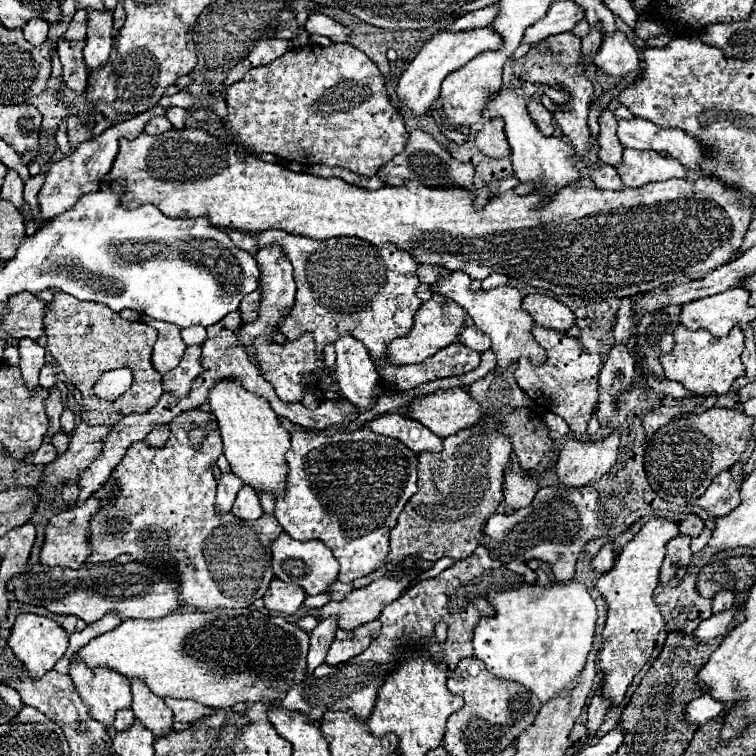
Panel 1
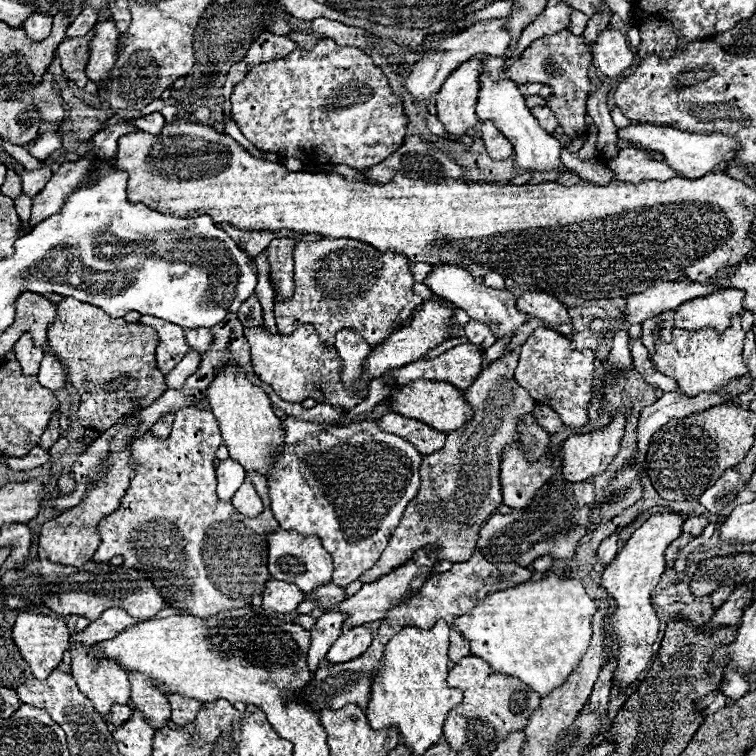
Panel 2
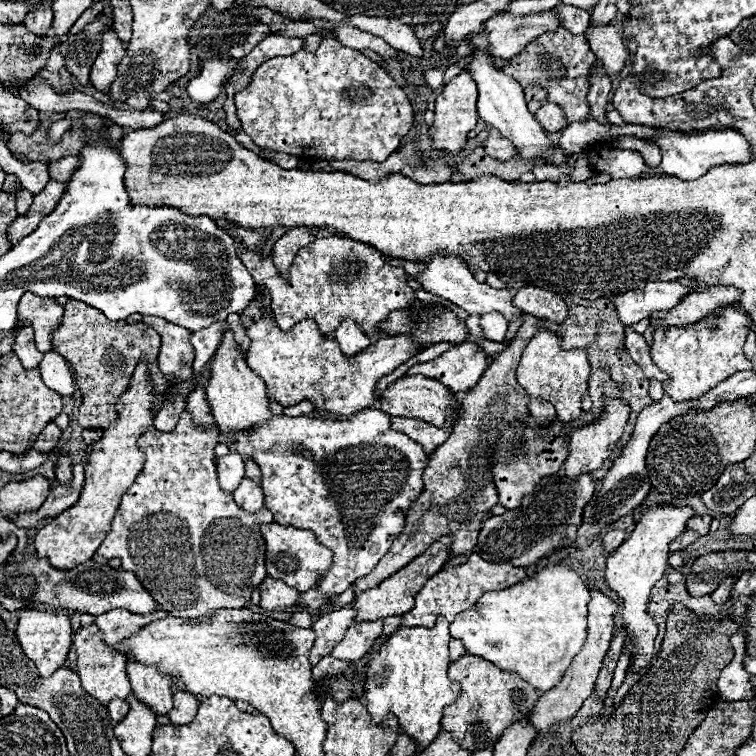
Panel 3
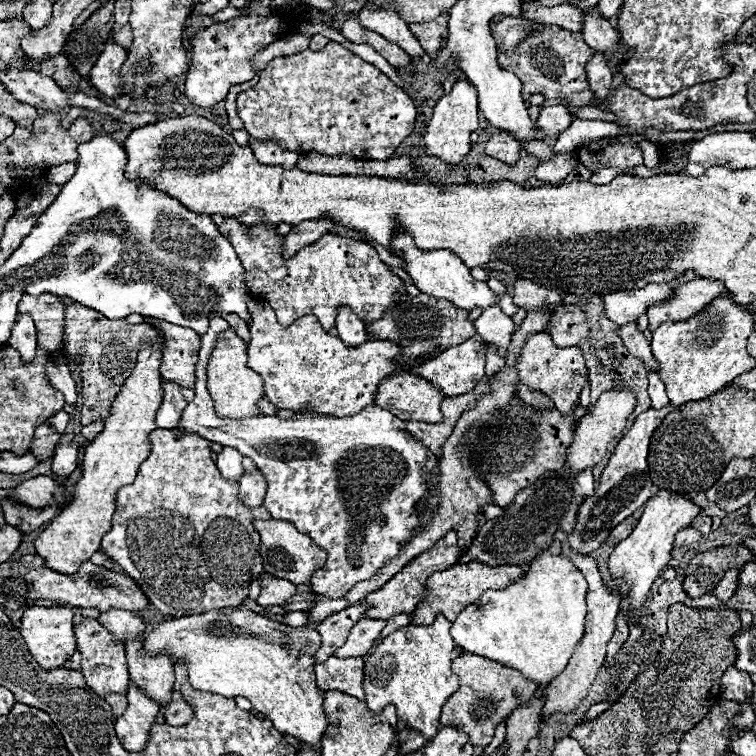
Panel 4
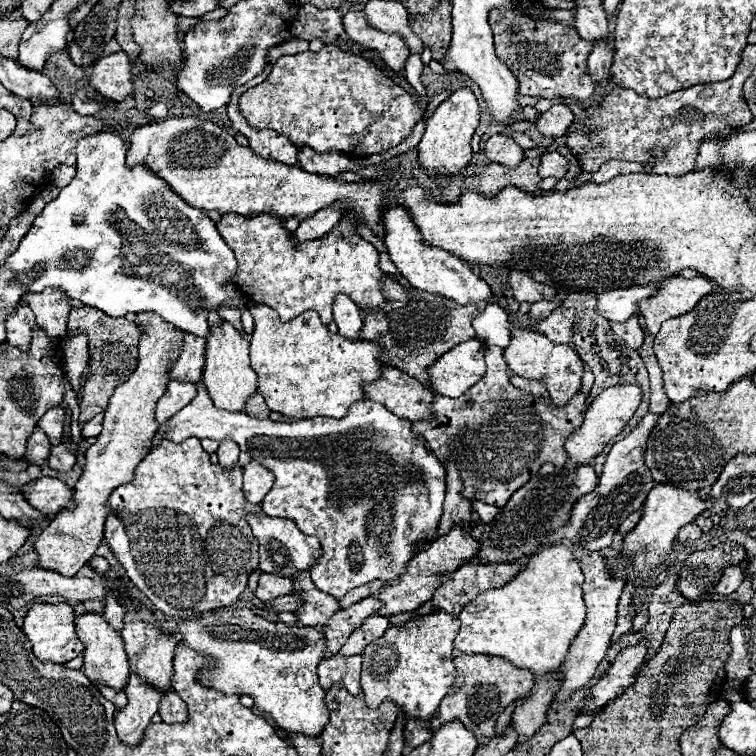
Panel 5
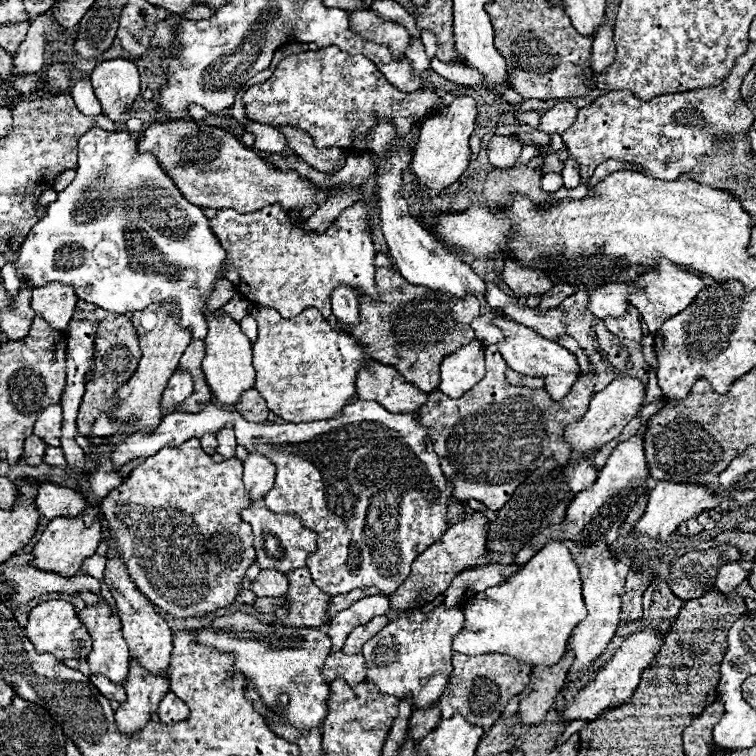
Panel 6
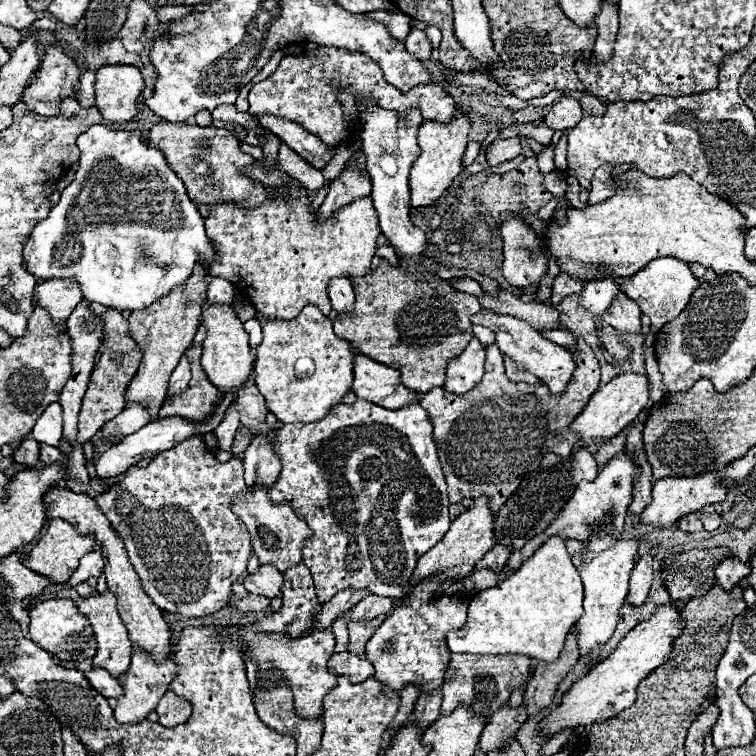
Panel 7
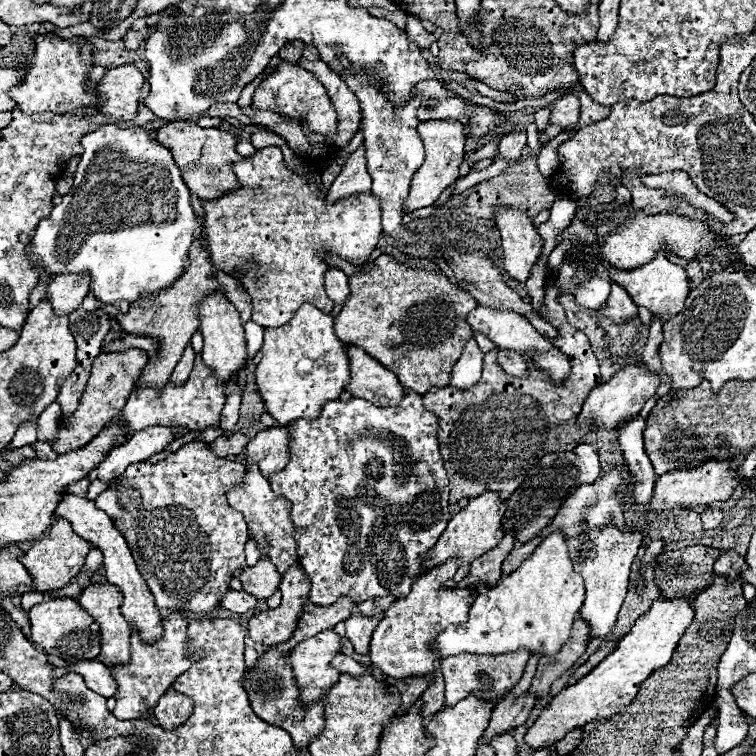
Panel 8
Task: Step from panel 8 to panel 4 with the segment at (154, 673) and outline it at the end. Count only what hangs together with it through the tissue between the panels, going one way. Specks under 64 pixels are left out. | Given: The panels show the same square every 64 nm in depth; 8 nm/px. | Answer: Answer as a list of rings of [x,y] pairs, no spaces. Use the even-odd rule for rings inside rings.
[[[132,682],[126,696],[128,696],[128,708],[116,720],[116,734],[128,752],[130,750],[142,752],[148,744],[150,728],[154,726],[160,708],[154,700],[146,698],[146,694],[140,692]]]

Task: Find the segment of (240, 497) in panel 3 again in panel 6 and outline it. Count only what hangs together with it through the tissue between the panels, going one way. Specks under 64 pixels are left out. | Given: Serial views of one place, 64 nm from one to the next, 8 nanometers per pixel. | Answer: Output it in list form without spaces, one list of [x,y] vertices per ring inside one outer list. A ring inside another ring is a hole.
[[[250,454],[244,462],[244,488],[250,500],[264,498],[268,490],[274,486],[276,468],[274,464],[260,454]]]

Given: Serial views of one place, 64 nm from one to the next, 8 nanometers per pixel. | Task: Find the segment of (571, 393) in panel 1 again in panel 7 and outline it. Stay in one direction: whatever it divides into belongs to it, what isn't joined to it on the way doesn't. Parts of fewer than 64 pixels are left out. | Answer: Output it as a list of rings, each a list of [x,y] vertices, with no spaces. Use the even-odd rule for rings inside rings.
[[[480,312],[476,316],[472,316],[472,322],[474,324],[482,324],[482,326],[488,326],[496,332],[496,346],[500,348],[500,352],[504,356],[508,356],[510,360],[514,360],[518,366],[522,366],[524,370],[528,370],[530,374],[538,376],[542,382],[546,382],[546,386],[550,388],[550,392],[554,394],[560,394],[566,390],[568,382],[572,380],[572,374],[576,370],[576,364],[572,360],[572,354],[550,342],[548,338],[544,338],[538,330],[534,330],[530,324],[526,324],[524,320],[520,318],[514,318],[514,316],[508,316],[508,314],[494,314],[494,312]]]

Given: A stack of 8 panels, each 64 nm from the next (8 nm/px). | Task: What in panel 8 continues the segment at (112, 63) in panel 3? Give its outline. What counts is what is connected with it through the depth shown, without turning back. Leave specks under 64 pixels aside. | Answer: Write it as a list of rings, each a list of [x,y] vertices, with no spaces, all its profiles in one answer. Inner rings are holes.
[[[134,64],[106,68],[104,78],[98,84],[98,94],[104,98],[100,114],[116,120],[134,120],[138,114],[142,86],[144,76]]]

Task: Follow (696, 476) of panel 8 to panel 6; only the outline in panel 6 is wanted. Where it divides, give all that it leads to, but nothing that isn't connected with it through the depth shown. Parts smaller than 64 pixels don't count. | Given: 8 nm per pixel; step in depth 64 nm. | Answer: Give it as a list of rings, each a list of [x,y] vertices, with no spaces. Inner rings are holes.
[[[658,482],[650,492],[648,492],[648,506],[642,518],[634,524],[634,534],[648,536],[652,540],[670,540],[676,528],[690,520],[696,518],[700,512],[716,508],[720,504],[720,498],[714,498],[714,494],[708,492],[708,486],[702,484],[676,484],[676,482]]]

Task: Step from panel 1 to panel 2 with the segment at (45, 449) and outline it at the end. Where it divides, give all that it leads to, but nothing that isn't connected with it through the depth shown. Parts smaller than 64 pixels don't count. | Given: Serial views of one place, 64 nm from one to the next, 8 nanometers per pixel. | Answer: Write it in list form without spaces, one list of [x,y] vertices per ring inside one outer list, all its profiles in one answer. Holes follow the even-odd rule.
[[[36,446],[22,458],[10,458],[10,456],[2,456],[2,458],[6,460],[6,464],[12,470],[30,470],[30,468],[38,468],[42,464],[48,464],[50,462],[50,452],[40,448],[40,446]]]

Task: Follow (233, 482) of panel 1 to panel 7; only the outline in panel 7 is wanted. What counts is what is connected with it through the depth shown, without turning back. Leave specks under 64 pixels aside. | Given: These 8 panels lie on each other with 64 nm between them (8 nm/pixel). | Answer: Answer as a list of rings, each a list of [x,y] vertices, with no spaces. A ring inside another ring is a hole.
[[[232,402],[228,406],[228,410],[224,412],[222,422],[218,424],[218,428],[214,430],[214,436],[218,438],[218,448],[224,452],[230,452],[236,430],[240,428],[240,420],[238,420],[238,410],[236,410],[236,402]]]

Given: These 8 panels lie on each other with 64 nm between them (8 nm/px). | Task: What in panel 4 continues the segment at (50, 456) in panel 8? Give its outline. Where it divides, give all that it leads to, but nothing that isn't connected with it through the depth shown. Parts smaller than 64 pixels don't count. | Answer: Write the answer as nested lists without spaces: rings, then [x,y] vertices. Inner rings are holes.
[[[74,442],[60,444],[52,456],[54,474],[60,478],[68,478],[76,468],[76,454],[78,454],[78,444]]]

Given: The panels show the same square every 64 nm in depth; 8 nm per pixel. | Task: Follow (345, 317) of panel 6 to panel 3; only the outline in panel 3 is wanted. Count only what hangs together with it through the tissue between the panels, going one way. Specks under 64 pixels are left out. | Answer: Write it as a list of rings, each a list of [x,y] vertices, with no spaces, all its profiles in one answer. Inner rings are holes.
[[[344,320],[338,326],[336,342],[340,344],[340,350],[346,354],[346,358],[354,358],[356,354],[360,354],[364,348],[368,348],[372,344],[372,340],[366,338],[364,332],[360,330],[360,326],[354,324],[352,320]]]

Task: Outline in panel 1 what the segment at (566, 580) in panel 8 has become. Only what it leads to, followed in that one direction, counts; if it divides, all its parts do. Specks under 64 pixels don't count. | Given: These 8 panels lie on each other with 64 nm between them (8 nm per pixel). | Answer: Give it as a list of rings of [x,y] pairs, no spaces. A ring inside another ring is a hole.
[[[582,582],[552,584],[548,588],[538,584],[522,586],[520,590],[498,594],[492,600],[492,606],[496,614],[482,618],[472,636],[476,658],[486,664],[486,670],[500,680],[512,680],[516,684],[522,684],[532,694],[536,694],[542,704],[546,704],[548,700],[552,700],[552,696],[558,696],[560,692],[572,690],[592,650],[592,638],[598,618],[596,604],[588,594],[588,588]]]

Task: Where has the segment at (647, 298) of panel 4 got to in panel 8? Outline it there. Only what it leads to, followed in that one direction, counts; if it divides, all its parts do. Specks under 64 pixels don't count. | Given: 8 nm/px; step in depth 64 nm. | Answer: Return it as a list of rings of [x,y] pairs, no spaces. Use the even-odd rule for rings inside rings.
[[[594,276],[592,280],[582,282],[580,288],[574,292],[576,302],[582,304],[582,306],[586,306],[586,308],[600,310],[606,304],[608,296],[610,296],[610,286],[612,286],[610,280]]]

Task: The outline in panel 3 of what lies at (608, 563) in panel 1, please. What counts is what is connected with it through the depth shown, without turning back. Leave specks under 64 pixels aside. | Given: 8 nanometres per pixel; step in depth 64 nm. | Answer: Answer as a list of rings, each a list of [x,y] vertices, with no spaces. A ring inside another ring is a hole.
[[[616,528],[616,530],[610,530],[608,534],[604,534],[602,536],[602,548],[604,548],[604,552],[612,554],[624,542],[624,538],[626,538],[626,530],[624,528]]]

